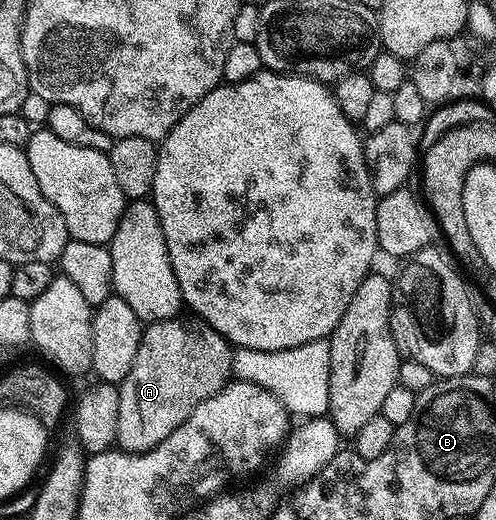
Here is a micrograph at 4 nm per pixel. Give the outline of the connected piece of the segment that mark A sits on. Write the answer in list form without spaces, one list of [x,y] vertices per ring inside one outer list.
[[[189,317],[149,323],[142,331],[140,348],[136,348],[136,360],[132,360],[128,376],[118,386],[116,442],[131,454],[143,454],[168,440],[196,412],[196,404],[204,404],[231,381],[234,350],[230,343],[201,318]]]

